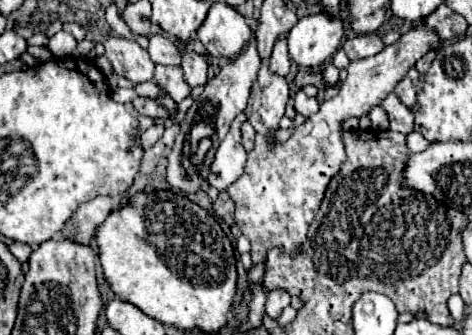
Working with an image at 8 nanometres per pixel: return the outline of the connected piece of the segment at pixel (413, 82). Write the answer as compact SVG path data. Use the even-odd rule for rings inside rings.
M411 67L409 73L397 83L395 95L403 101L403 105L415 109L415 97L419 95L419 89L423 89L423 75L415 67Z

